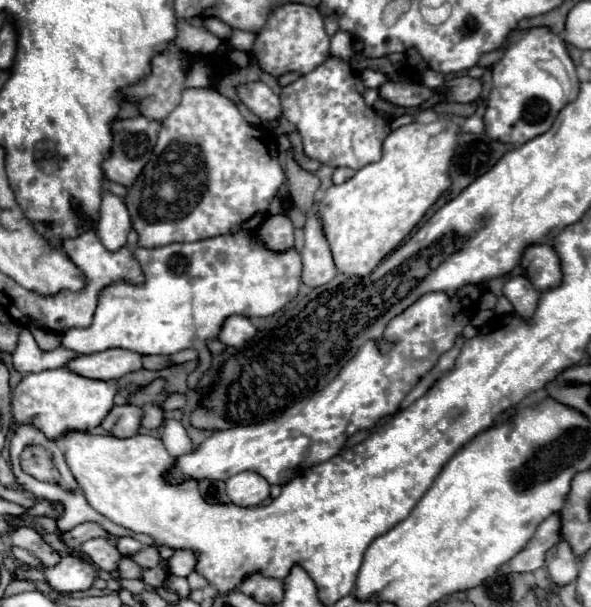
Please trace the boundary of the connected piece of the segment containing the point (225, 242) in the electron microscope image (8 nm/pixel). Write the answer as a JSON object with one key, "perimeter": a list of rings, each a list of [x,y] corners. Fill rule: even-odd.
{"perimeter":[[[247,230],[151,250],[137,248],[133,254],[141,264],[145,284],[131,286],[117,282],[105,288],[99,296],[93,324],[87,330],[75,328],[51,334],[29,326],[41,350],[65,346],[77,354],[93,354],[107,348],[127,348],[139,354],[171,356],[179,350],[193,348],[201,356],[201,378],[211,364],[207,342],[219,338],[223,322],[229,316],[273,316],[297,296],[301,284],[301,254],[295,248],[285,252],[267,250],[267,246]]]}

